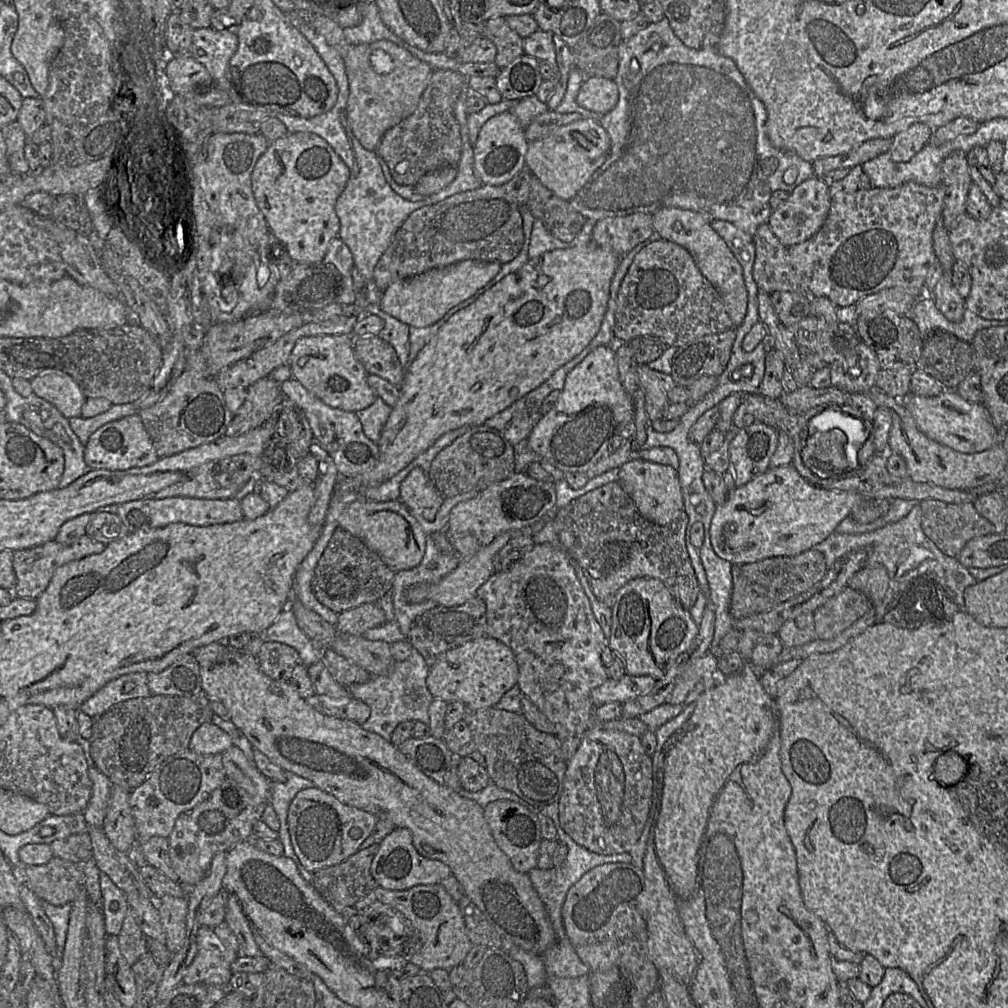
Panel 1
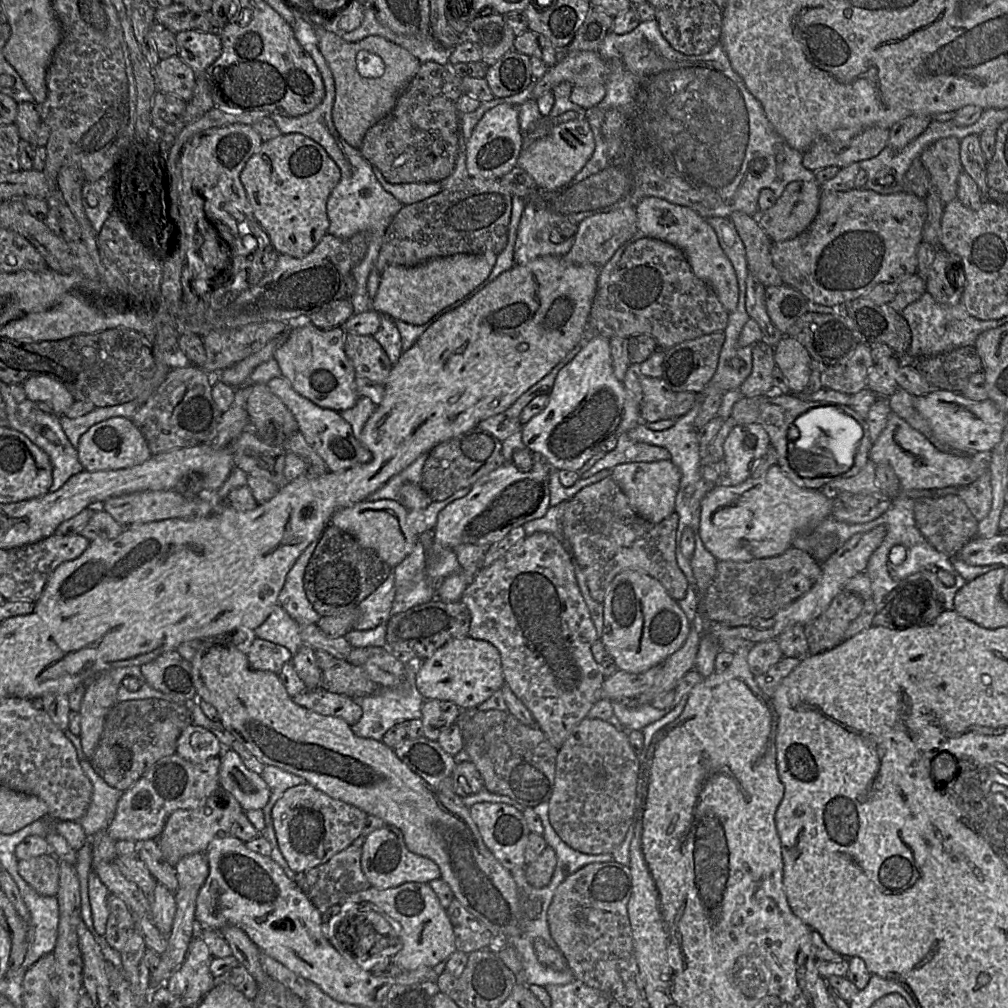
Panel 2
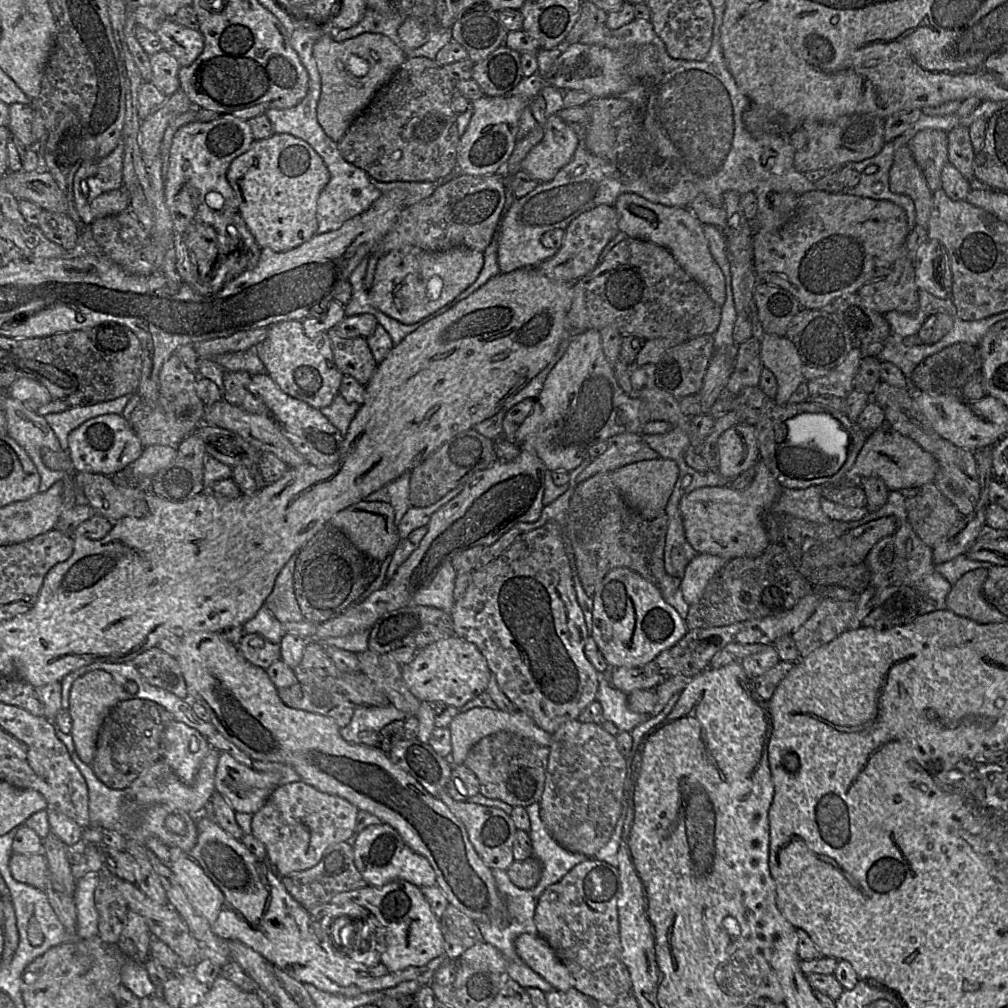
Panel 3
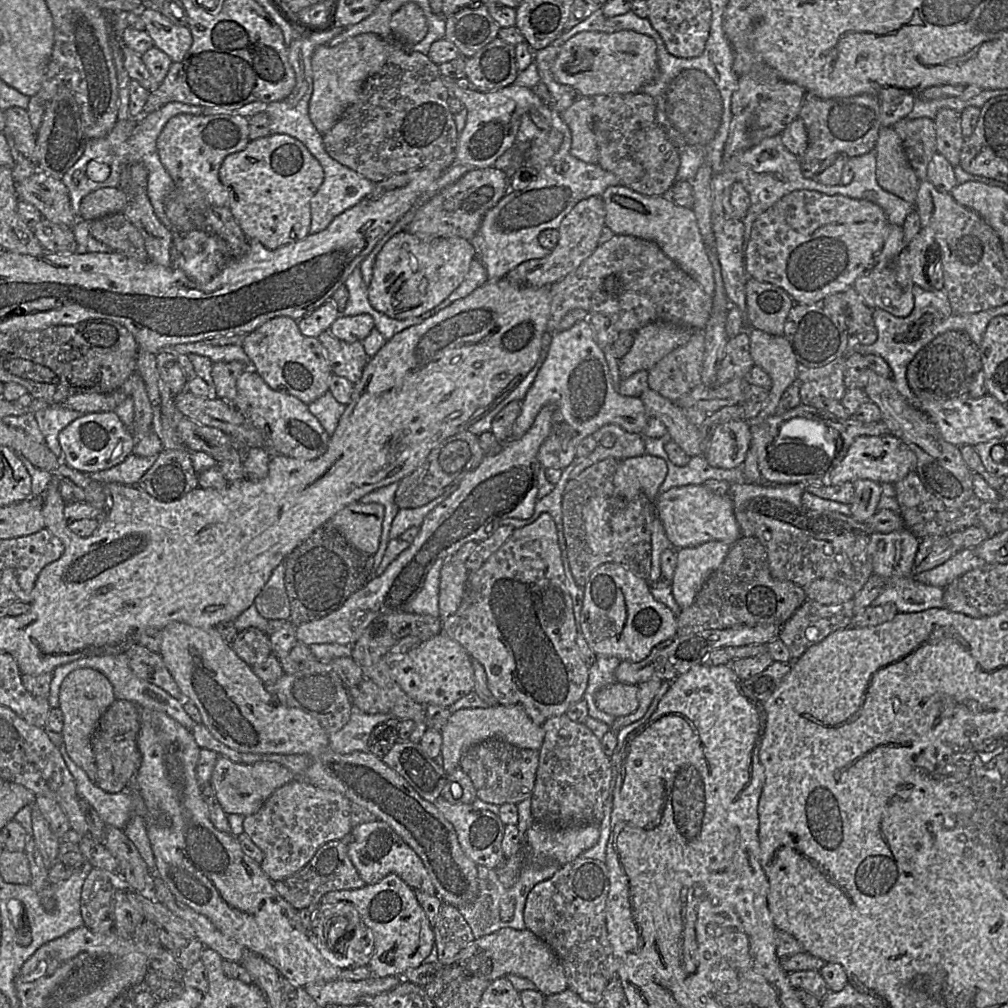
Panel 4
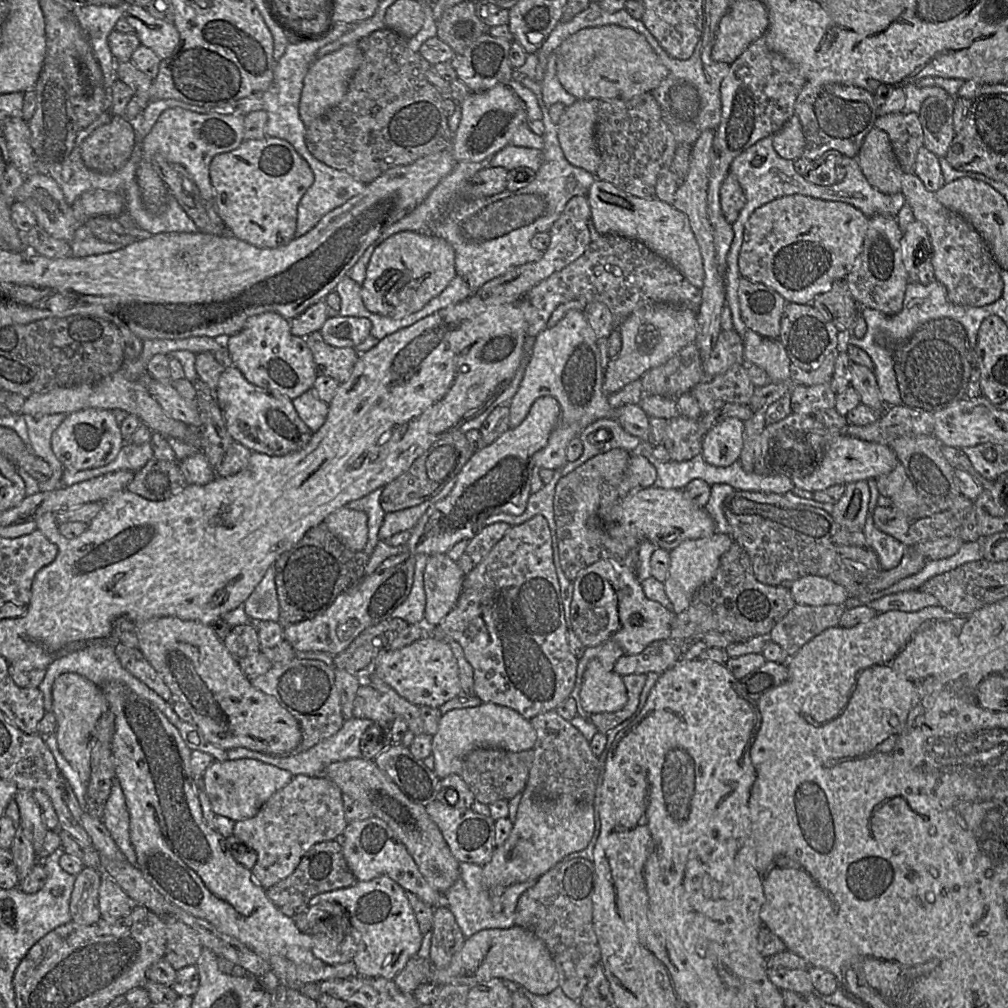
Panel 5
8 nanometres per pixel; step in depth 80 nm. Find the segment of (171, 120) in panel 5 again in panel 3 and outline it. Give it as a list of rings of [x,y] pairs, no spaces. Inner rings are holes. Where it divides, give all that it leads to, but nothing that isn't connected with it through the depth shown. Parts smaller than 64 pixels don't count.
[[[231,115],[210,122],[188,123],[173,136],[165,181],[165,202],[176,233],[176,267],[185,283],[199,294],[217,293],[259,262],[262,248],[246,226],[238,209],[238,200],[226,178],[231,162],[247,152],[254,141],[248,122]]]

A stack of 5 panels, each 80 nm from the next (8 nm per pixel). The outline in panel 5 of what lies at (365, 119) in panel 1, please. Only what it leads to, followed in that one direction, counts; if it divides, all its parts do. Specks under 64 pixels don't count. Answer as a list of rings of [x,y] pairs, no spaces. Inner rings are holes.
[[[357,43],[348,44],[339,50],[316,58],[304,78],[299,102],[299,116],[306,126],[337,105],[345,96],[351,77],[363,60]]]

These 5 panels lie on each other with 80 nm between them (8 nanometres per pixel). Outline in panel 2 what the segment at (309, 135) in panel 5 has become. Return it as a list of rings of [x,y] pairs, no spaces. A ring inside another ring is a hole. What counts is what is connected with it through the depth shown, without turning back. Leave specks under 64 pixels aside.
[[[423,62],[417,73],[400,93],[391,112],[373,125],[365,134],[359,148],[361,155],[377,168],[391,184],[440,183],[448,178],[456,165],[459,152],[460,114],[457,101],[464,94],[462,78],[451,69],[453,64]]]

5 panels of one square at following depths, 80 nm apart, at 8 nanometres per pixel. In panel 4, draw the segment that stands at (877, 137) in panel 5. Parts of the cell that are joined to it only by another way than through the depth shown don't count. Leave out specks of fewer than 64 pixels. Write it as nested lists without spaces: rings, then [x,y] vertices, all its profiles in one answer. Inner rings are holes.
[[[881,127],[873,151],[878,184],[913,205],[914,210],[921,180],[909,163],[897,132],[893,128]]]

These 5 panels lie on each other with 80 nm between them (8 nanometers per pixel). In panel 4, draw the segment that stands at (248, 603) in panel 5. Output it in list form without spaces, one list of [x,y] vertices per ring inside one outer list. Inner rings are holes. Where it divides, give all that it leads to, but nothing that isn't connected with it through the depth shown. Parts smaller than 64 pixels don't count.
[[[284,563],[277,565],[268,581],[256,596],[253,605],[268,620],[288,620],[290,602],[285,588]]]

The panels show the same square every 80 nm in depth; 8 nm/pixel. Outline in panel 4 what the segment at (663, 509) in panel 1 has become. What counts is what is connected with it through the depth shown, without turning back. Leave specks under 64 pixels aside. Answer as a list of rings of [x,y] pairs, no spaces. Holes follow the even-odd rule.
[[[644,454],[620,461],[614,476],[618,493],[628,499],[644,499],[652,507],[668,472],[666,461]]]

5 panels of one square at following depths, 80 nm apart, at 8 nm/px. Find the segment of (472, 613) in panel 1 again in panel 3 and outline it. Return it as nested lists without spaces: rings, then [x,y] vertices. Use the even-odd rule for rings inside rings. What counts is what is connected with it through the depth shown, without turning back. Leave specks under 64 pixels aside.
[[[410,605],[391,611],[374,623],[370,629],[368,650],[388,654],[395,649],[410,646],[419,651],[432,643],[453,636],[455,632],[450,612],[430,606]]]

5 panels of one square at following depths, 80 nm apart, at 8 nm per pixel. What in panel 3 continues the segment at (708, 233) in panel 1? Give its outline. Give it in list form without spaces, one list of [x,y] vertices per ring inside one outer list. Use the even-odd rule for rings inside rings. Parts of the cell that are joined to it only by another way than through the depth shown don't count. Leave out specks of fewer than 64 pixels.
[[[626,192],[617,197],[614,207],[618,214],[620,231],[630,236],[648,238],[667,247],[684,270],[703,285],[710,297],[718,305],[724,304],[726,300],[724,274],[710,252],[705,236],[705,225],[690,206],[653,202],[634,192]]]

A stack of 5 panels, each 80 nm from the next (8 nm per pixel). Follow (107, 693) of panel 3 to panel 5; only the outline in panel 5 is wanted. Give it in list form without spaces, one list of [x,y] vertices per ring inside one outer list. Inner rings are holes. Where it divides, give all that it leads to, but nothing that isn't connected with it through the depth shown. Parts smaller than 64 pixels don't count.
[[[77,673],[59,675],[52,686],[52,711],[57,727],[54,731],[62,756],[76,769],[84,783],[91,782],[89,740],[103,713],[108,710],[107,700],[101,687]]]

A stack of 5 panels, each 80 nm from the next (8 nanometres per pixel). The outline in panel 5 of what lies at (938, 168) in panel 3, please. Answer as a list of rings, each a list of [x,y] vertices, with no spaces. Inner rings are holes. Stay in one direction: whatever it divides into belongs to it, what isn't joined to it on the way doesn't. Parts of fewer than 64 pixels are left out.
[[[902,112],[878,116],[874,127],[885,131],[904,173],[914,174],[916,157],[924,137],[918,114]]]

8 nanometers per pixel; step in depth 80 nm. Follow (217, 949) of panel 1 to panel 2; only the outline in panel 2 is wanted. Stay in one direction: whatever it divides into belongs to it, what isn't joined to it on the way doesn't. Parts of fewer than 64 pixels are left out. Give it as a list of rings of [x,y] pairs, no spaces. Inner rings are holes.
[[[201,933],[192,939],[187,956],[181,967],[166,982],[166,988],[183,1003],[199,1003],[215,986],[215,978],[210,973],[210,963],[214,959]]]

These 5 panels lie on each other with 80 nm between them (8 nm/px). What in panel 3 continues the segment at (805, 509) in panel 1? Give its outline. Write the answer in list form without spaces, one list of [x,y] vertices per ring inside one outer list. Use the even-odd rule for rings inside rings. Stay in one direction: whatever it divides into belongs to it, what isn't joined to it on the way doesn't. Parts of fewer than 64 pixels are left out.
[[[761,460],[755,463],[755,468],[753,481],[744,489],[702,487],[682,497],[679,509],[685,537],[697,553],[717,555],[728,560],[756,557],[771,544],[764,525],[764,515],[770,511],[783,488]]]

